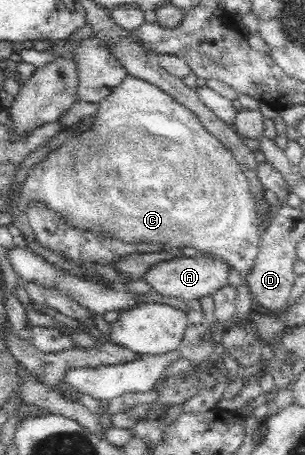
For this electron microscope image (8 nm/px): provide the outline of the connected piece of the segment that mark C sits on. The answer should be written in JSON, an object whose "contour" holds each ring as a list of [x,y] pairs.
{"contour":[[[128,75],[118,88],[113,89],[111,96],[107,96],[99,103],[100,106],[95,116],[90,119],[82,131],[76,134],[75,140],[66,140],[59,148],[51,150],[51,154],[45,154],[39,162],[31,166],[25,180],[17,188],[19,207],[23,211],[27,211],[30,200],[35,199],[35,201],[45,203],[51,211],[62,215],[62,218],[71,227],[77,227],[77,229],[101,231],[103,235],[123,239],[127,243],[169,244],[169,249],[192,247],[209,255],[218,255],[218,258],[225,259],[227,263],[240,270],[243,278],[247,279],[258,254],[261,221],[256,207],[257,201],[255,201],[255,197],[251,192],[250,183],[241,170],[235,155],[213,134],[210,134],[199,118],[187,107],[179,104],[170,94],[139,78]]]}

